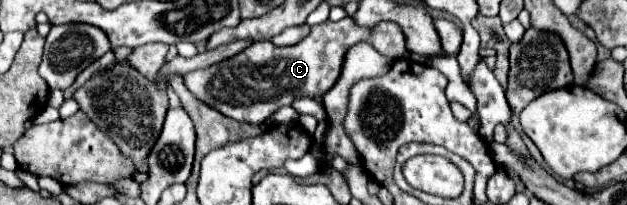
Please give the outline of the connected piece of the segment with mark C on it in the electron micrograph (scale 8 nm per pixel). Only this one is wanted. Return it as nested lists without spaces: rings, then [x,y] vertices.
[[[347,16],[339,22],[327,20],[313,26],[309,36],[293,46],[279,48],[269,40],[255,42],[225,62],[185,74],[185,84],[199,100],[213,106],[221,114],[245,124],[263,124],[281,106],[291,106],[295,98],[315,98],[329,92],[341,74],[347,50],[359,42],[371,44],[387,58],[397,58],[399,54],[407,52],[403,32],[399,32],[397,24],[383,22],[375,28],[363,28]]]

